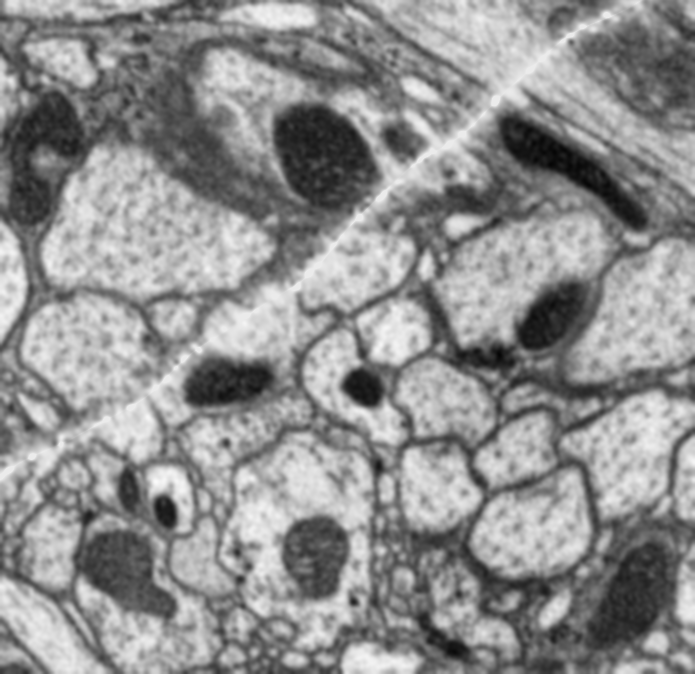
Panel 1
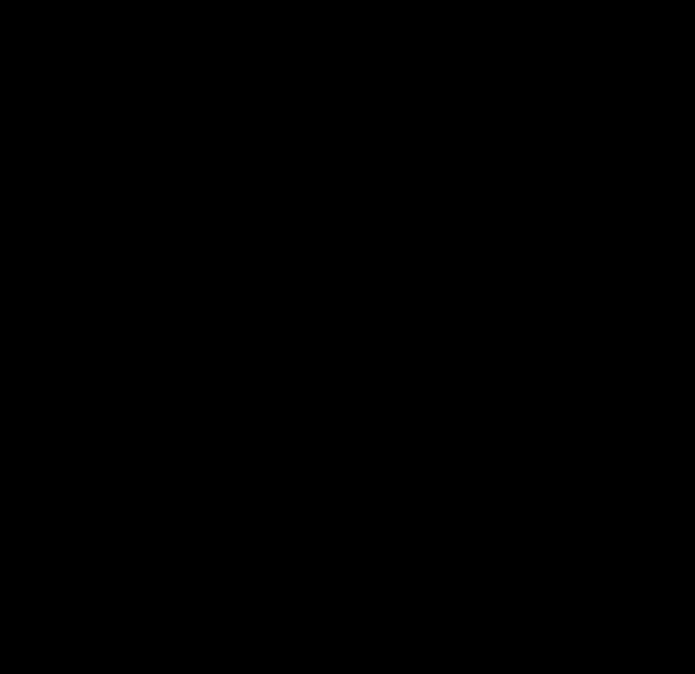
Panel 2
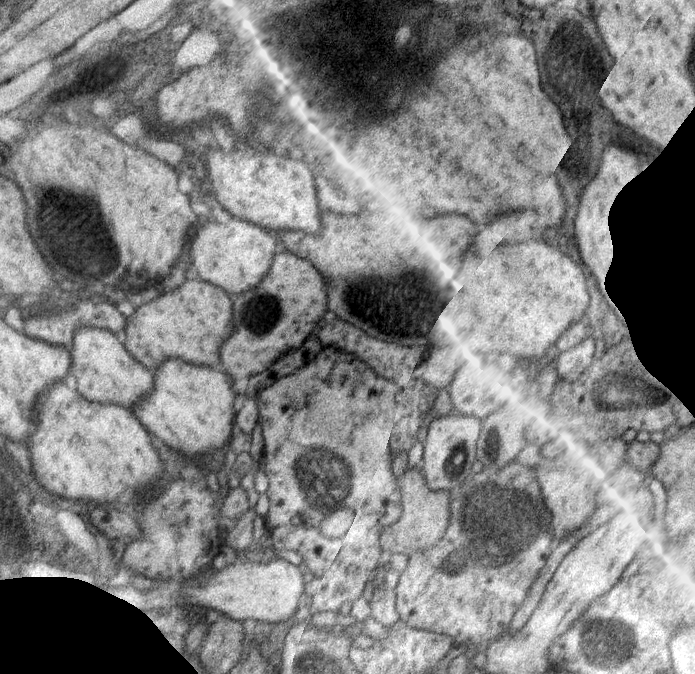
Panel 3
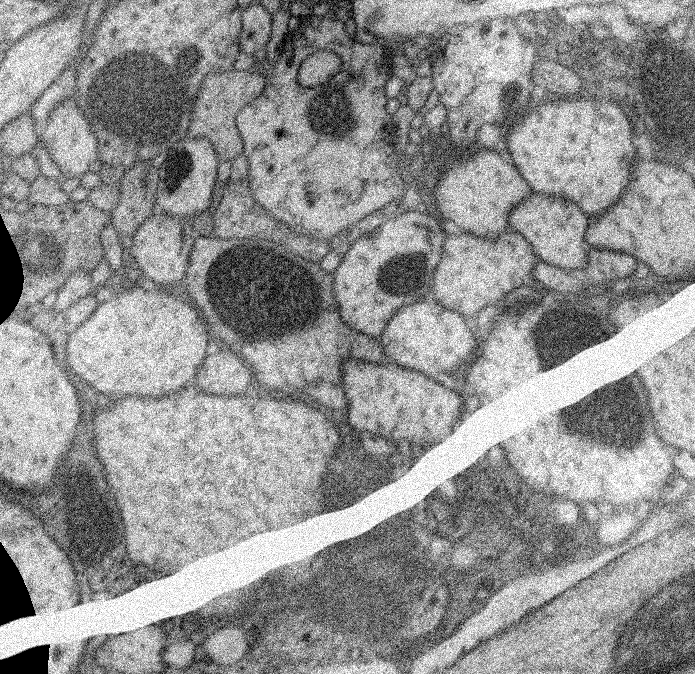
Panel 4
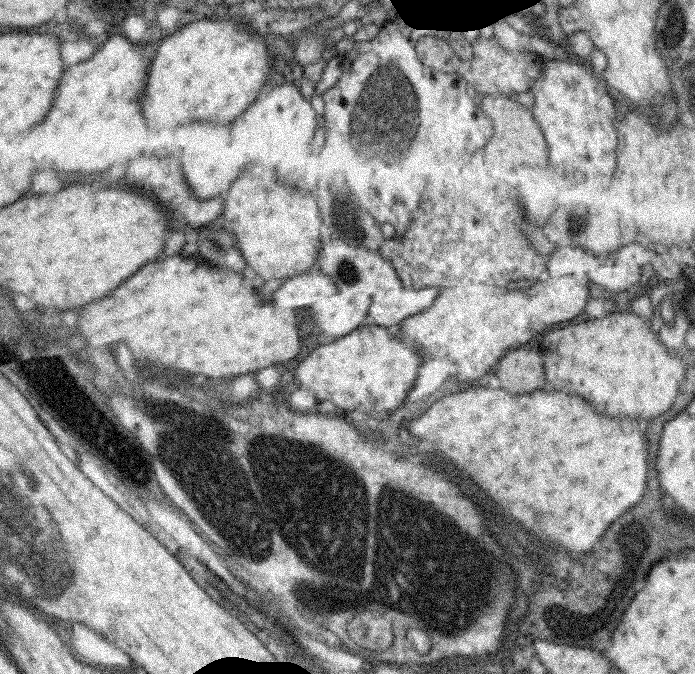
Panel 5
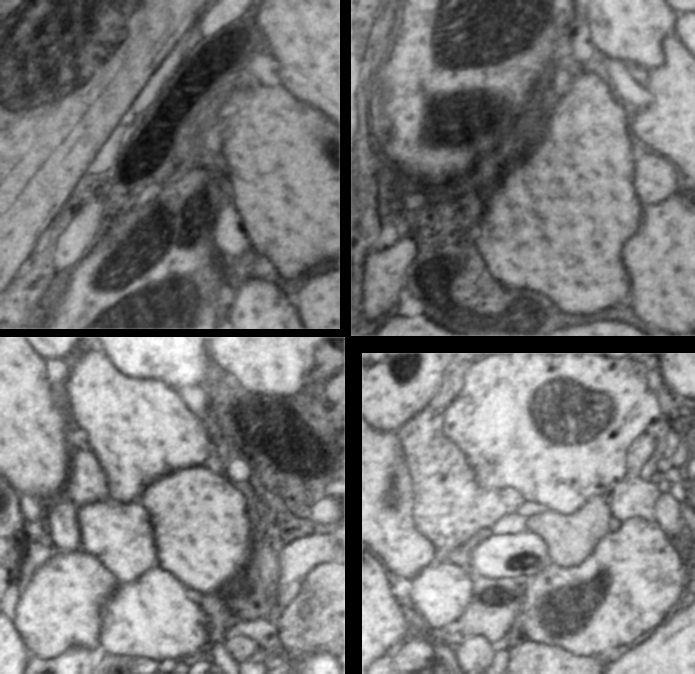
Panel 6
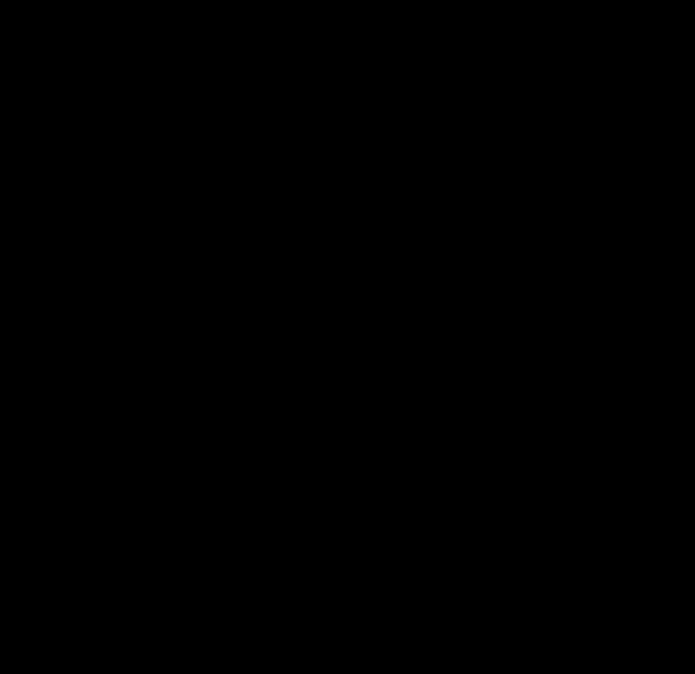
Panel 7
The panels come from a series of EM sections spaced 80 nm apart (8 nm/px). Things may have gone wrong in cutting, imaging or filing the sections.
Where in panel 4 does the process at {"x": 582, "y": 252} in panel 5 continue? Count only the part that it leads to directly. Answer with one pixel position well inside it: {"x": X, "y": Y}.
{"x": 163, "y": 245}

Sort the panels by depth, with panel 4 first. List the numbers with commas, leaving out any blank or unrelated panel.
4, 3, 1, 6, 5

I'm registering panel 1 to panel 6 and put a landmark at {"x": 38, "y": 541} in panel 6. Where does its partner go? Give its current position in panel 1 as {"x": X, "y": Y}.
{"x": 501, "y": 380}

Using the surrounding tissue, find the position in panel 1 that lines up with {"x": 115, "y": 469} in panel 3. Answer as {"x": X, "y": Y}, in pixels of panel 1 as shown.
{"x": 520, "y": 536}

